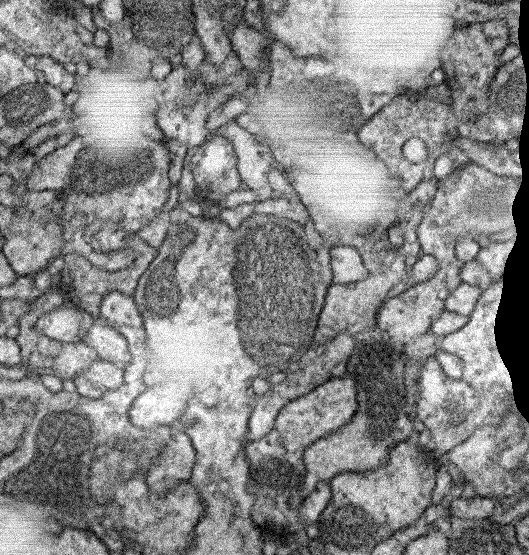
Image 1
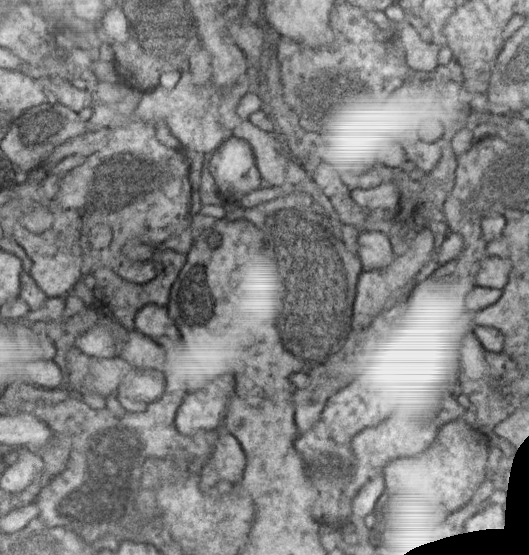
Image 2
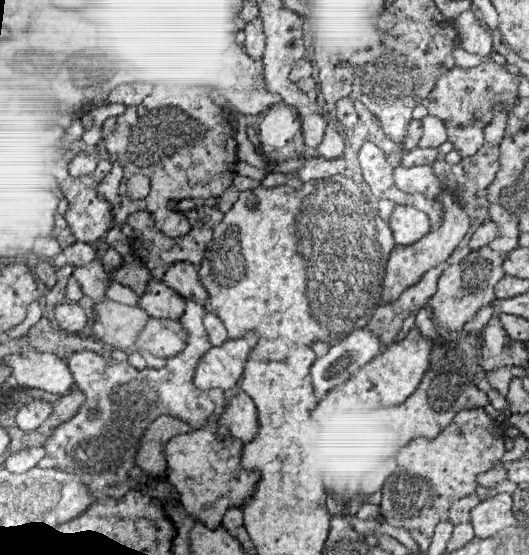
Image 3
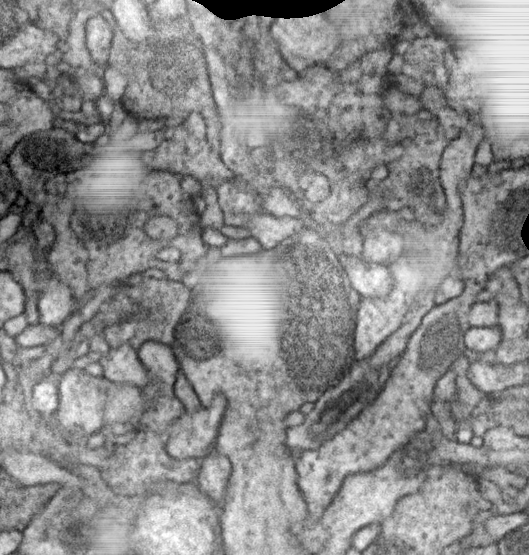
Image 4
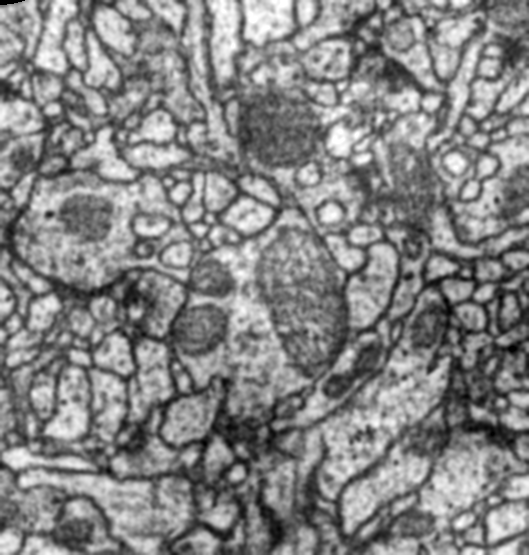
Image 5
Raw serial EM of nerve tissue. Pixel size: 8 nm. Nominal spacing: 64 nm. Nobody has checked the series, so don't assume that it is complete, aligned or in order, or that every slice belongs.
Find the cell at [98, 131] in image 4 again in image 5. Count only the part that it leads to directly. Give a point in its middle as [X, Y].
[73, 139]

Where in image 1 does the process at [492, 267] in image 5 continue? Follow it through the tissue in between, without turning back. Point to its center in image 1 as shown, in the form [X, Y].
[468, 249]

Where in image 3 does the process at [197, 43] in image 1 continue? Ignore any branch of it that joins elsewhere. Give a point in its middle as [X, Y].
[255, 38]

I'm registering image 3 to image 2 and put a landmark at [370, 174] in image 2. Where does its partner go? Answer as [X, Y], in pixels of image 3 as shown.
[414, 153]

